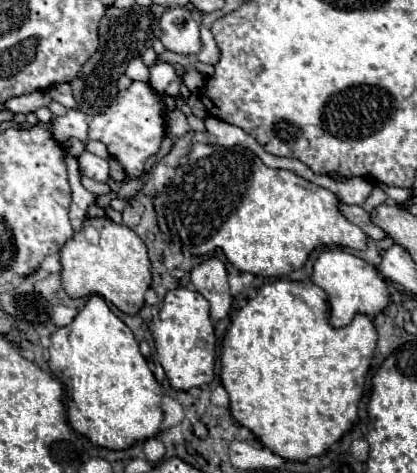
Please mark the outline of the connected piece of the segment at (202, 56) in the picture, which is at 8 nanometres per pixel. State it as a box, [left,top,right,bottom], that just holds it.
[197,25,219,65]

